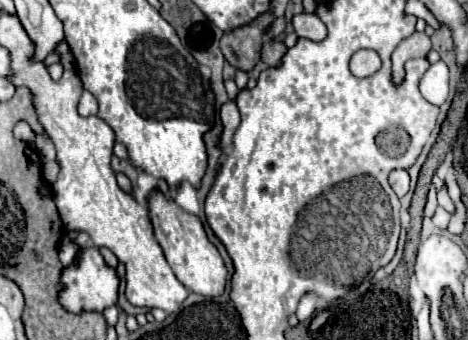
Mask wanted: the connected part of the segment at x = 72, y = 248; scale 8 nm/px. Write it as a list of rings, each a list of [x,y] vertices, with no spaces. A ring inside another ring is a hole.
[[[73,240],[67,242],[66,244],[62,244],[59,247],[58,253],[63,267],[68,266],[73,261],[78,252],[78,248],[78,244]]]

